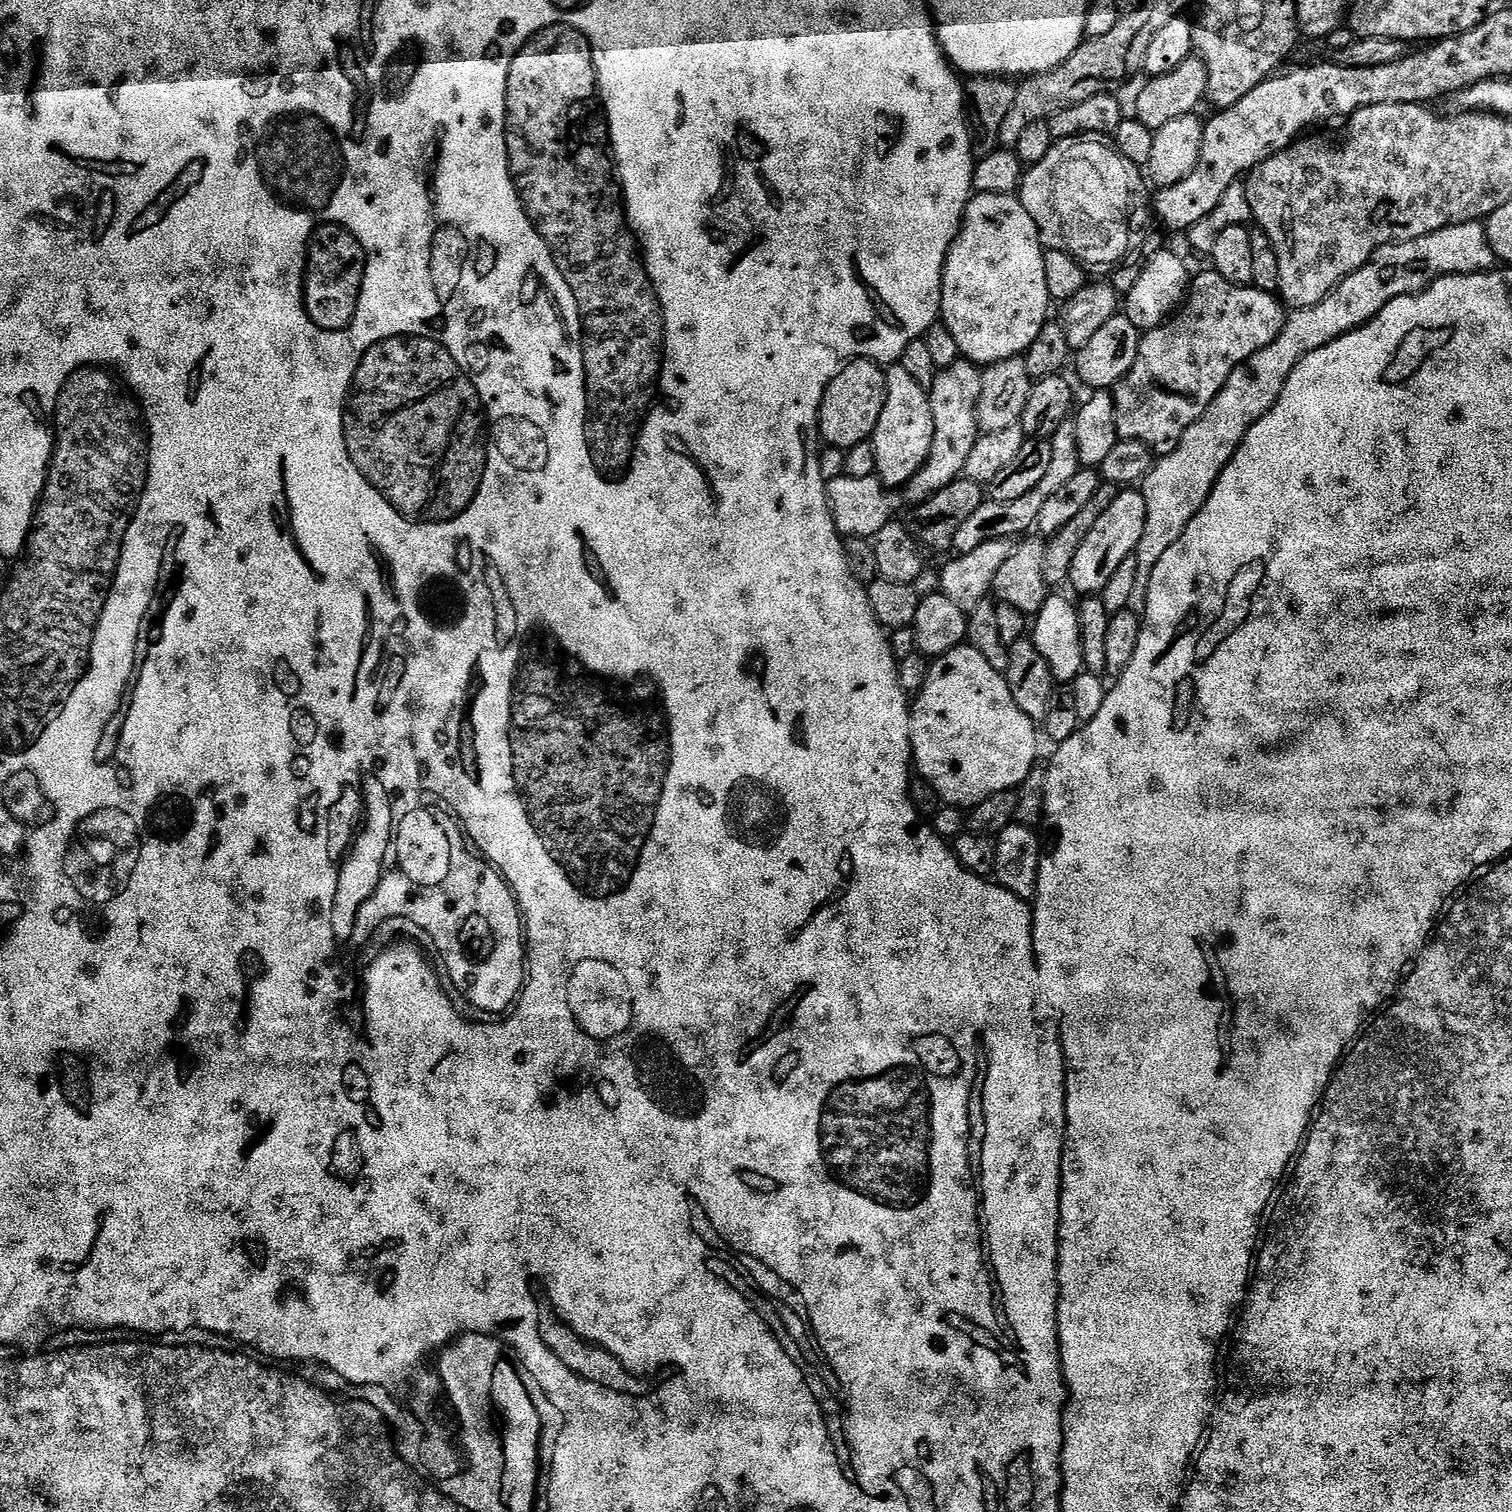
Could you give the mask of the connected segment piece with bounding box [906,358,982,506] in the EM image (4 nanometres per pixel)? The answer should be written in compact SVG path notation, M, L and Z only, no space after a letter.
M956 360L954 366L939 369L928 393L930 410L934 414L934 442L924 465L906 485L908 500L912 506L919 506L929 500L938 490L950 486L963 473L966 458L974 450L978 435L976 407L982 394L982 372L971 360Z

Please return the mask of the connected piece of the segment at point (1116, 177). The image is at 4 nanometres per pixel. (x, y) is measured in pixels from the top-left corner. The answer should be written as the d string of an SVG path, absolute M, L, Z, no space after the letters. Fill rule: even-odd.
M1103 139L1058 140L1041 161L1025 171L1018 195L1022 206L1026 206L1026 214L1034 218L1040 242L1045 249L1062 250L1085 266L1116 266L1124 260L1122 258L1132 244L1132 199L1140 188L1140 172L1138 165L1130 162L1111 143Z

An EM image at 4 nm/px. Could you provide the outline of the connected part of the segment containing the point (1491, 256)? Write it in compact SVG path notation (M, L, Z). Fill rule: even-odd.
M1479 220L1474 222L1462 222L1454 226L1446 226L1442 230L1434 230L1434 234L1426 234L1422 238L1414 238L1406 242L1397 244L1387 244L1378 249L1375 254L1354 274L1347 276L1338 287L1329 294L1322 302L1314 306L1298 308L1287 313L1282 334L1270 342L1258 354L1254 354L1246 362L1242 362L1226 378L1226 386L1210 402L1208 409L1182 434L1178 446L1170 454L1159 457L1153 463L1152 469L1142 481L1142 491L1146 498L1146 530L1142 530L1142 542L1138 542L1134 555L1138 560L1138 576L1131 591L1127 611L1143 614L1146 610L1146 594L1150 590L1150 574L1154 574L1154 566L1158 566L1158 558L1182 538L1182 530L1190 526L1194 514L1202 510L1202 506L1210 498L1212 487L1218 482L1222 470L1234 458L1238 446L1246 438L1250 426L1258 422L1278 402L1278 394L1282 394L1282 386L1286 386L1286 378L1298 366L1298 362L1306 354L1334 342L1340 336L1345 336L1347 332L1353 332L1355 328L1360 328L1366 322L1370 322L1380 313L1389 302L1394 298L1403 296L1413 296L1415 292L1420 292L1423 288L1428 288L1434 281L1443 276L1457 276L1458 274L1474 274L1475 272L1490 272L1497 267L1498 261L1494 250L1488 241L1488 229Z

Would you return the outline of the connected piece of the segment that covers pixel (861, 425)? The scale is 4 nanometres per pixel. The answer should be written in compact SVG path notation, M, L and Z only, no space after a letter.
M850 360L841 368L839 374L826 386L824 397L820 403L820 438L827 447L849 449L859 444L871 441L872 431L878 426L878 418L882 414L882 406L886 406L886 372L881 365L877 364L875 360Z

